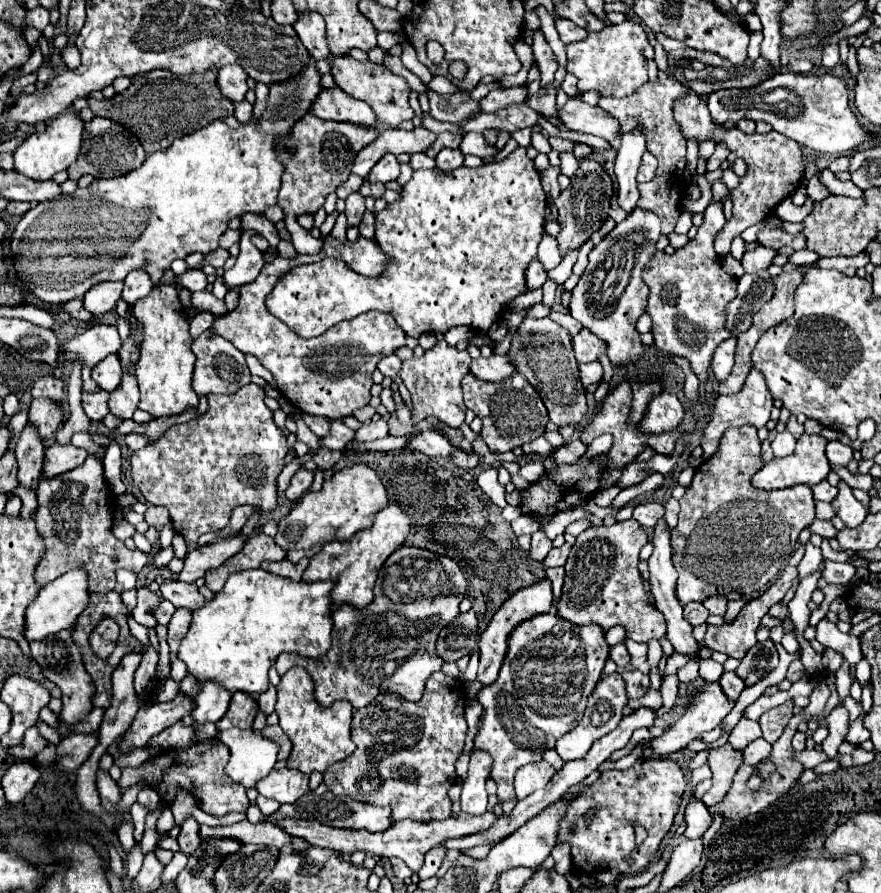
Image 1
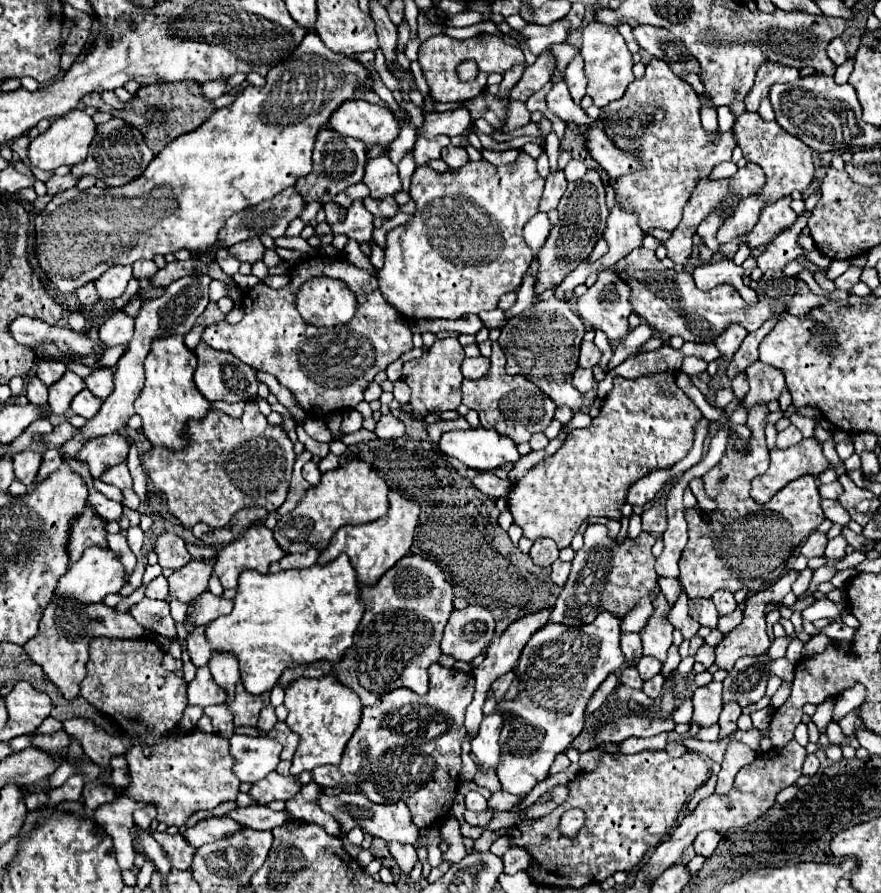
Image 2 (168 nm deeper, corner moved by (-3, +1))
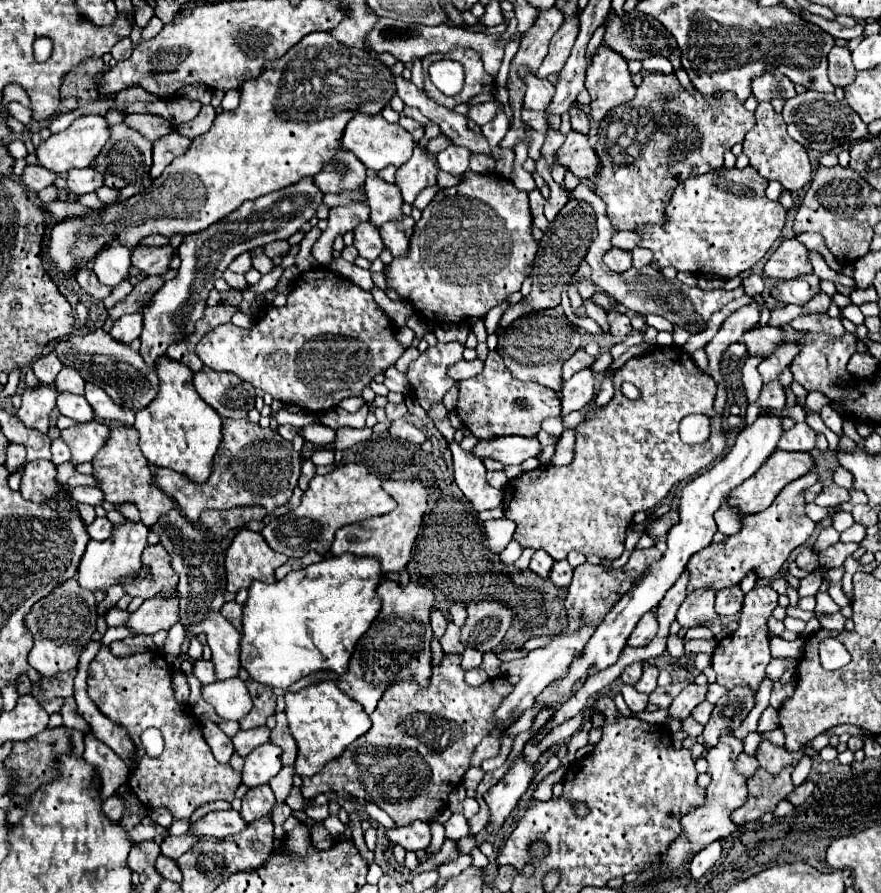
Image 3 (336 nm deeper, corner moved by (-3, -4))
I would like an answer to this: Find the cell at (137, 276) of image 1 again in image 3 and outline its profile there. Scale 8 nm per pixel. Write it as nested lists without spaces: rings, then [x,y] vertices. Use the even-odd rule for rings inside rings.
[[[167,244],[163,248],[145,248],[139,246],[135,254],[131,256],[133,266],[139,268],[139,272],[147,276],[163,276],[169,270],[169,258],[175,254],[175,250]]]

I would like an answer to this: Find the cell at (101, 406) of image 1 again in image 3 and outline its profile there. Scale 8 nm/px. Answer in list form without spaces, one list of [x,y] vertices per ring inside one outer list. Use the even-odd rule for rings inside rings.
[[[57,396],[57,408],[63,416],[73,418],[75,422],[91,422],[95,416],[83,396]]]

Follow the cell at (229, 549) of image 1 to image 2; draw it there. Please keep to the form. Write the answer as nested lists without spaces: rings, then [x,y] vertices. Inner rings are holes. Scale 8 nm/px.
[[[193,559],[185,567],[177,569],[169,577],[169,597],[165,601],[177,599],[177,601],[189,603],[199,593],[207,591],[207,581],[211,577],[211,567],[213,567],[213,561]]]

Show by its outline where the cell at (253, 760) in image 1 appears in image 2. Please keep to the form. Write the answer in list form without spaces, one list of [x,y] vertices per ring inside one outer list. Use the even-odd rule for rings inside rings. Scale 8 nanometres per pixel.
[[[233,735],[231,753],[237,759],[233,773],[239,777],[239,781],[257,783],[259,779],[275,771],[275,767],[279,765],[281,747],[275,739],[267,735],[261,735],[261,737]]]

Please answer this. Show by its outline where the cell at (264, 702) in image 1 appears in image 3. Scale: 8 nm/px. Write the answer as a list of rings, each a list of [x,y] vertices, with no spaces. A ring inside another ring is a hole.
[[[261,726],[261,728],[255,728],[255,730],[241,730],[235,738],[233,738],[233,744],[235,744],[235,750],[241,754],[241,756],[247,756],[253,748],[257,748],[259,744],[263,742],[269,742],[269,728],[267,726]]]

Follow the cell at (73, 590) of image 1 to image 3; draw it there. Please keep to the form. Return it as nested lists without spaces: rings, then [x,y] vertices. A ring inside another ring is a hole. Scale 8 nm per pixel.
[[[127,520],[123,526],[115,526],[113,538],[109,538],[105,542],[89,540],[87,550],[79,564],[79,572],[77,572],[79,586],[85,590],[91,590],[91,592],[97,592],[97,590],[107,592],[111,586],[119,584],[123,578],[137,574],[141,568],[141,552],[147,546],[147,534],[149,534],[147,526],[143,526],[141,522],[135,524],[135,522]]]

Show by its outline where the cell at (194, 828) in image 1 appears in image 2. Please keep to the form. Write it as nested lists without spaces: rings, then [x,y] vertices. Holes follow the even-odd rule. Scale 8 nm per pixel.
[[[157,830],[152,831],[151,835],[163,847],[163,855],[167,855],[171,867],[187,869],[191,865],[195,849],[191,849],[191,845],[183,839],[183,835],[167,835],[166,832]]]

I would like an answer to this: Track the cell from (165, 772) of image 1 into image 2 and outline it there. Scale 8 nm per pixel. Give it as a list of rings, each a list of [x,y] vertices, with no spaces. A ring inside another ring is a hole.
[[[95,637],[89,645],[89,661],[87,661],[87,677],[81,683],[81,697],[91,703],[95,709],[111,715],[127,735],[135,737],[135,745],[125,753],[129,763],[131,783],[125,791],[127,797],[135,801],[155,803],[161,811],[161,823],[181,827],[185,819],[201,809],[213,809],[223,801],[235,801],[239,793],[239,779],[233,775],[231,767],[235,763],[229,751],[229,739],[223,739],[215,733],[203,733],[195,729],[195,733],[175,735],[179,731],[179,721],[183,713],[183,705],[187,705],[187,683],[171,671],[165,671],[163,661],[165,651],[147,639],[107,639]],[[149,745],[151,755],[143,755],[143,747]]]

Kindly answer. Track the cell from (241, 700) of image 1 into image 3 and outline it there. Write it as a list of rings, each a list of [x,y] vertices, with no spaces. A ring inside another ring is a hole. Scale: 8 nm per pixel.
[[[245,680],[245,686],[253,698],[253,708],[251,712],[239,722],[241,730],[249,730],[249,728],[257,728],[263,726],[267,716],[271,716],[275,712],[275,694],[271,688],[263,688],[263,684],[255,684],[255,680]]]

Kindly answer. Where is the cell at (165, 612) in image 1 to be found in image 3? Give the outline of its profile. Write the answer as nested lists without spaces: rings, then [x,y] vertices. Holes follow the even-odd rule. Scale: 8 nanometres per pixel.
[[[225,680],[223,684],[219,682],[213,682],[213,684],[205,684],[201,686],[201,694],[203,694],[203,700],[207,704],[211,704],[215,708],[215,712],[223,718],[223,720],[241,720],[249,710],[251,710],[251,696],[243,684],[243,680]]]

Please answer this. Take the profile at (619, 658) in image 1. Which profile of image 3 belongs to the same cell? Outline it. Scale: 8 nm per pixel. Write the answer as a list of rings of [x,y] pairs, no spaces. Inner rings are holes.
[[[649,612],[639,620],[639,624],[635,626],[633,634],[629,636],[627,640],[627,646],[633,646],[633,648],[639,648],[639,646],[647,646],[657,634],[657,618],[651,616]]]

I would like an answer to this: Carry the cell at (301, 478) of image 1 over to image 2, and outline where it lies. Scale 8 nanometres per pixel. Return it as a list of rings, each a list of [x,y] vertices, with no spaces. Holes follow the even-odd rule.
[[[313,461],[305,463],[305,467],[303,467],[303,477],[305,477],[305,481],[307,481],[307,483],[317,485],[317,483],[319,483],[319,479],[321,479],[321,471],[319,471],[317,463],[313,463]]]

